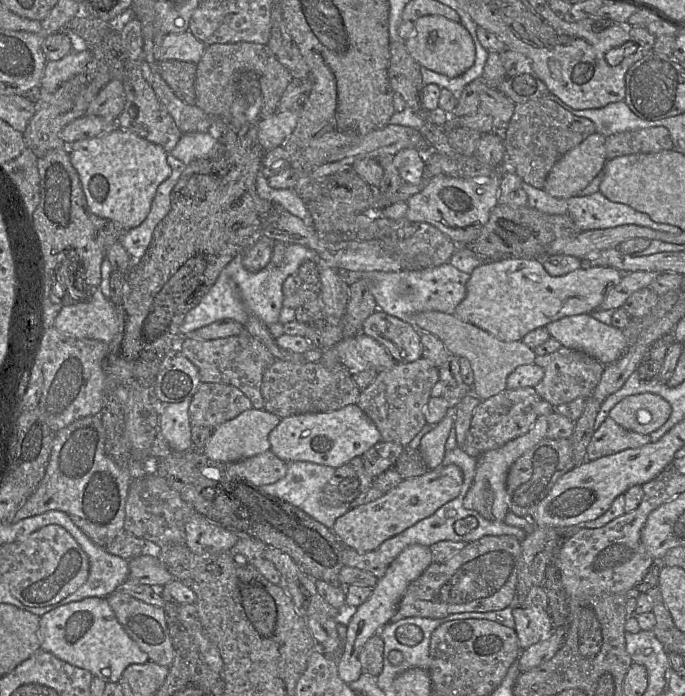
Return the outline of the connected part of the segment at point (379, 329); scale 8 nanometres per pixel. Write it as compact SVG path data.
M381 310L364 321L362 332L381 344L396 362L409 363L422 357L419 331Z

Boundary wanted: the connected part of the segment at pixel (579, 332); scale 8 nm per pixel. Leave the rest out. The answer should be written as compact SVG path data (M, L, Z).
M580 314L568 316L545 326L550 338L559 341L563 347L583 351L597 359L603 365L617 361L627 350L628 343L622 329L606 325L591 316L591 314Z

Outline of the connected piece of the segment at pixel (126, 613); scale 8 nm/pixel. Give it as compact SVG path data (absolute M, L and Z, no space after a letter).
M118 592L112 593L106 599L120 625L140 649L148 655L149 660L169 667L174 659L174 650L164 609Z

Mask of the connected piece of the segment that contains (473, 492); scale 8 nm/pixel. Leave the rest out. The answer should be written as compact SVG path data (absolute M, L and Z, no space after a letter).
M538 416L536 422L526 434L510 440L500 448L487 451L479 456L476 459L476 471L473 483L463 500L464 508L474 510L490 521L504 521L509 511L506 490L509 470L520 456L546 438L547 429L547 416Z

